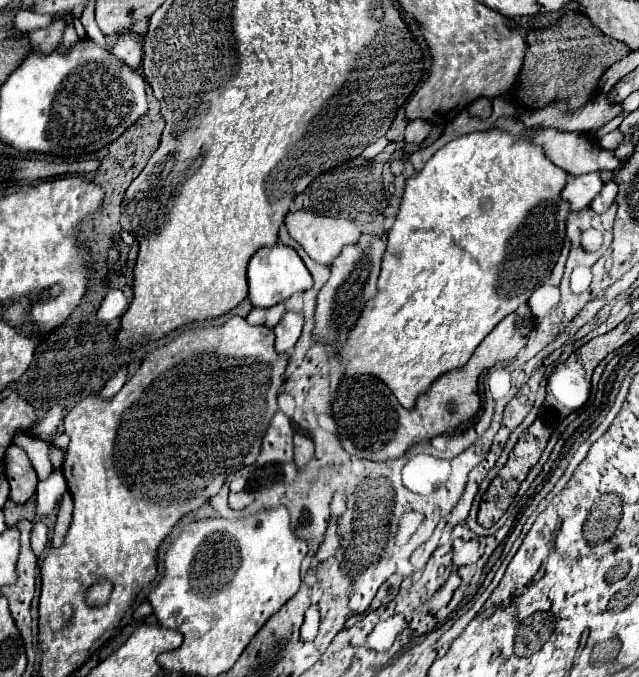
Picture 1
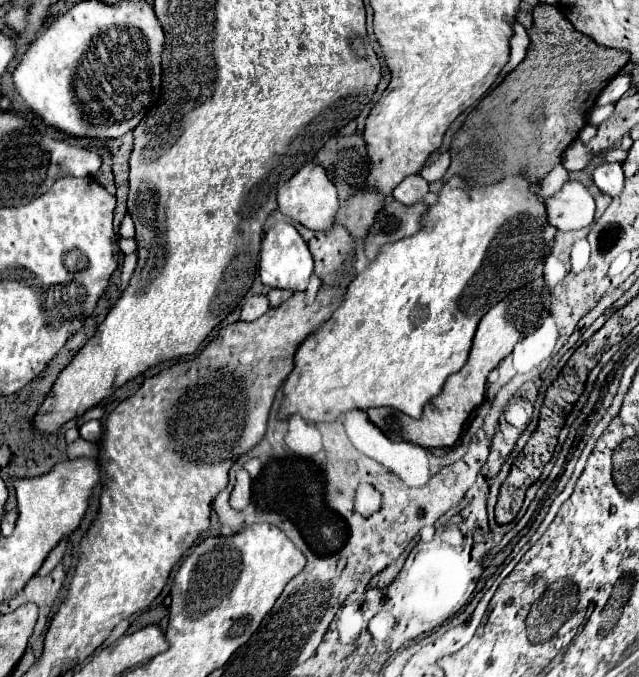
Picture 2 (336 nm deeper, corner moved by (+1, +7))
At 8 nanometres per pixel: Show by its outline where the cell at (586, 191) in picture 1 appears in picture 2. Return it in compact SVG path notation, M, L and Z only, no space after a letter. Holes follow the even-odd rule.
M567 180L559 192L545 200L545 206L547 220L557 230L577 230L593 224L595 200L577 180Z

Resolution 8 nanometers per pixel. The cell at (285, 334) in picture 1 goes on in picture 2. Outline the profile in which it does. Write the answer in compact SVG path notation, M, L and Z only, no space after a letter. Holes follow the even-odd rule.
M265 290L265 294L271 302L271 308L279 308L283 302L287 302L293 296L291 290Z

